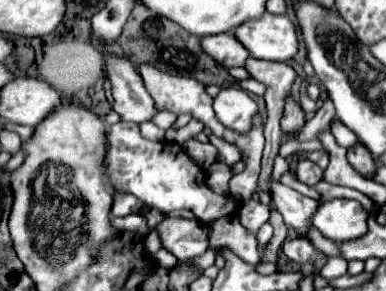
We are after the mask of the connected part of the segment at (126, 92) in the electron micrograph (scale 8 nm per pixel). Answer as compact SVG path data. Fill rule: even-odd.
M106 54L106 76L112 84L114 110L122 120L140 124L158 114L152 96L144 88L140 72L126 56Z

